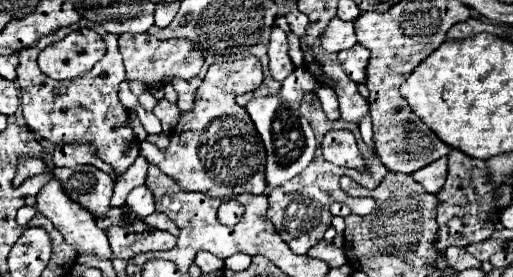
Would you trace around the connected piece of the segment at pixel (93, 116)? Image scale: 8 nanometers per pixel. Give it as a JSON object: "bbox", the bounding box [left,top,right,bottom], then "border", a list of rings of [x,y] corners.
{"bbox":[16,32,140,174],"border":[[[102,32],[102,40],[108,46],[106,56],[94,66],[94,70],[72,80],[52,80],[44,76],[44,72],[40,72],[36,64],[40,52],[38,46],[22,48],[20,52],[16,52],[20,60],[16,68],[20,102],[24,120],[34,134],[54,144],[90,144],[92,148],[96,148],[100,160],[110,164],[118,174],[124,174],[136,160],[140,144],[128,126],[128,110],[118,100],[118,84],[124,80],[124,64],[118,52],[118,36]]]}

